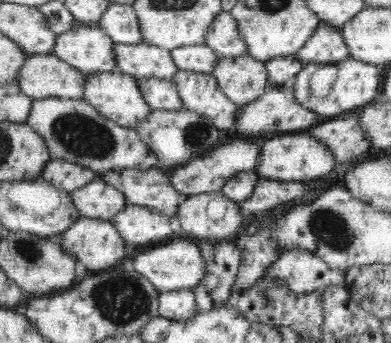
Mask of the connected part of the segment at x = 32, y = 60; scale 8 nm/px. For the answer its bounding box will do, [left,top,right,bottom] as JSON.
[16,54,86,100]

